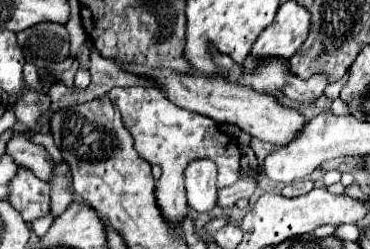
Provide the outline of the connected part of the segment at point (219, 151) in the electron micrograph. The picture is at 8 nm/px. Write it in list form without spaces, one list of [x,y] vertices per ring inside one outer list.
[[[130,86],[130,88],[114,88],[108,98],[122,112],[124,126],[134,138],[134,146],[150,164],[158,164],[162,168],[162,178],[156,182],[156,202],[162,210],[162,216],[178,224],[184,220],[186,198],[184,198],[184,168],[188,162],[196,158],[210,158],[218,166],[218,188],[230,186],[238,180],[240,160],[234,154],[234,138],[220,132],[220,126],[202,114],[178,108],[170,100],[166,100],[160,90],[148,86]]]

